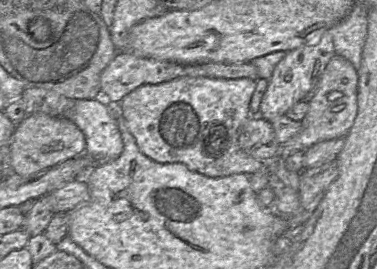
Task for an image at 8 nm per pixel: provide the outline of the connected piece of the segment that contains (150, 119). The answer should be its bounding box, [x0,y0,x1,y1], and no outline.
[113,77,266,178]

